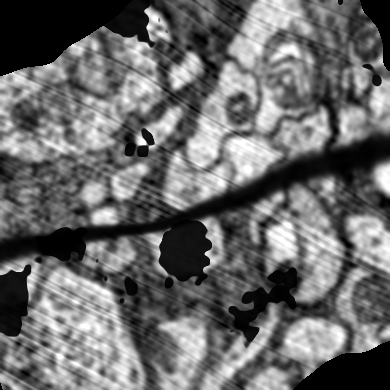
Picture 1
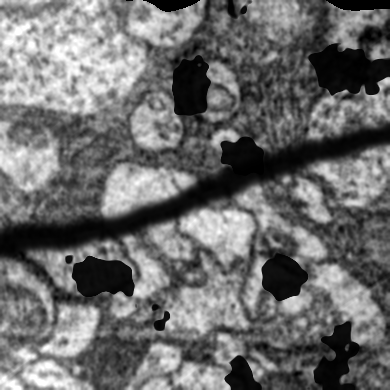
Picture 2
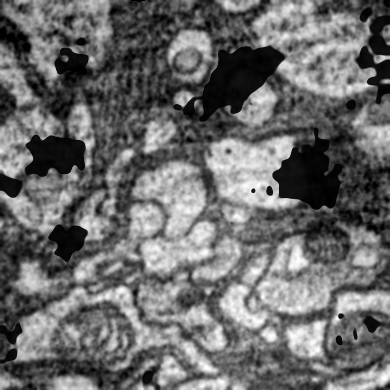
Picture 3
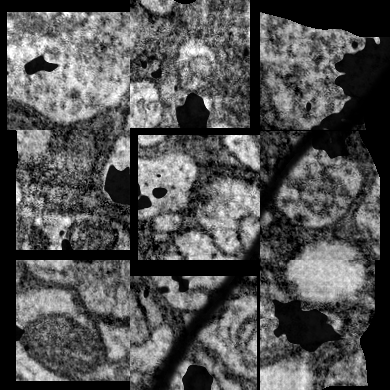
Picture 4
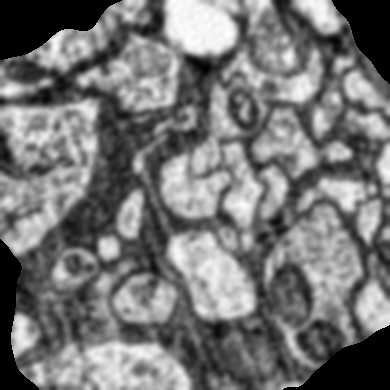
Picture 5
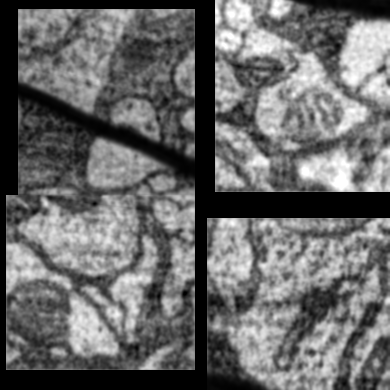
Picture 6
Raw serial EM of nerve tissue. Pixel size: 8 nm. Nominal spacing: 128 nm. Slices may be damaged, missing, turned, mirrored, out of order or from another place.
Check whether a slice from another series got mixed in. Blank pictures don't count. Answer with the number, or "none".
none

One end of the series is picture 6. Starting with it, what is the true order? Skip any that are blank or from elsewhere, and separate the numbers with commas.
6, 5, 4, 3, 2, 1

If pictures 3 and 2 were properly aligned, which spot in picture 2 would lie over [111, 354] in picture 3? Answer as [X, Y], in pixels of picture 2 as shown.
[272, 334]

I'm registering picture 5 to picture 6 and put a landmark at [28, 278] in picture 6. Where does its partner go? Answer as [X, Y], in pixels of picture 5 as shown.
[386, 295]

